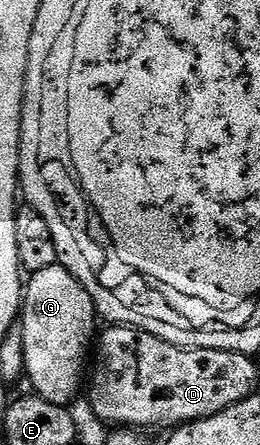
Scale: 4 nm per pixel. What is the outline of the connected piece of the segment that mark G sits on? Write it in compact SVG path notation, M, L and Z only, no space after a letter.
M60 263L27 277L18 324L24 327L24 372L36 396L48 403L71 405L86 376L86 361L98 332L96 322L98 315L92 293Z

